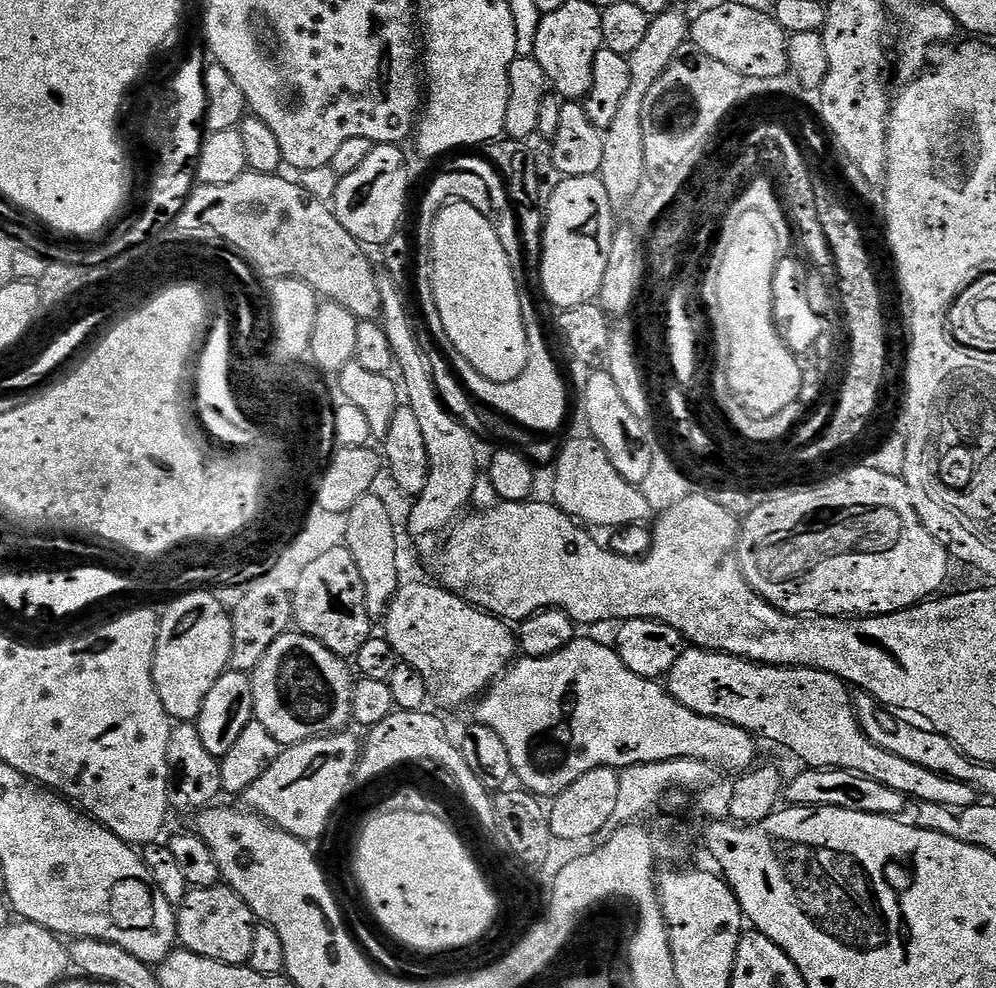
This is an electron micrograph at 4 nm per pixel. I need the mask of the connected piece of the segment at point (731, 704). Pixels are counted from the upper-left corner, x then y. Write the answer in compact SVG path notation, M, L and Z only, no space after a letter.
M688 646L668 672L666 687L668 695L682 702L686 710L694 710L694 714L730 722L761 741L785 744L804 763L801 765L805 769L833 768L857 772L866 778L874 778L874 782L882 782L882 786L890 786L890 790L898 790L898 794L906 794L922 802L938 802L938 806L958 806L962 809L977 803L978 794L966 782L934 774L934 770L914 766L914 762L906 762L906 758L898 758L898 754L890 754L882 750L882 746L874 746L856 720L854 696L849 685L829 672L813 668L775 668L772 664L756 664L725 652L708 652L705 648Z

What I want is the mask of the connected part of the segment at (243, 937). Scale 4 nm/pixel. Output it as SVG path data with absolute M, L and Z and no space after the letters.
M223 882L189 890L176 908L176 938L183 951L214 962L247 965L257 927L258 921L250 906L246 906L243 898Z

